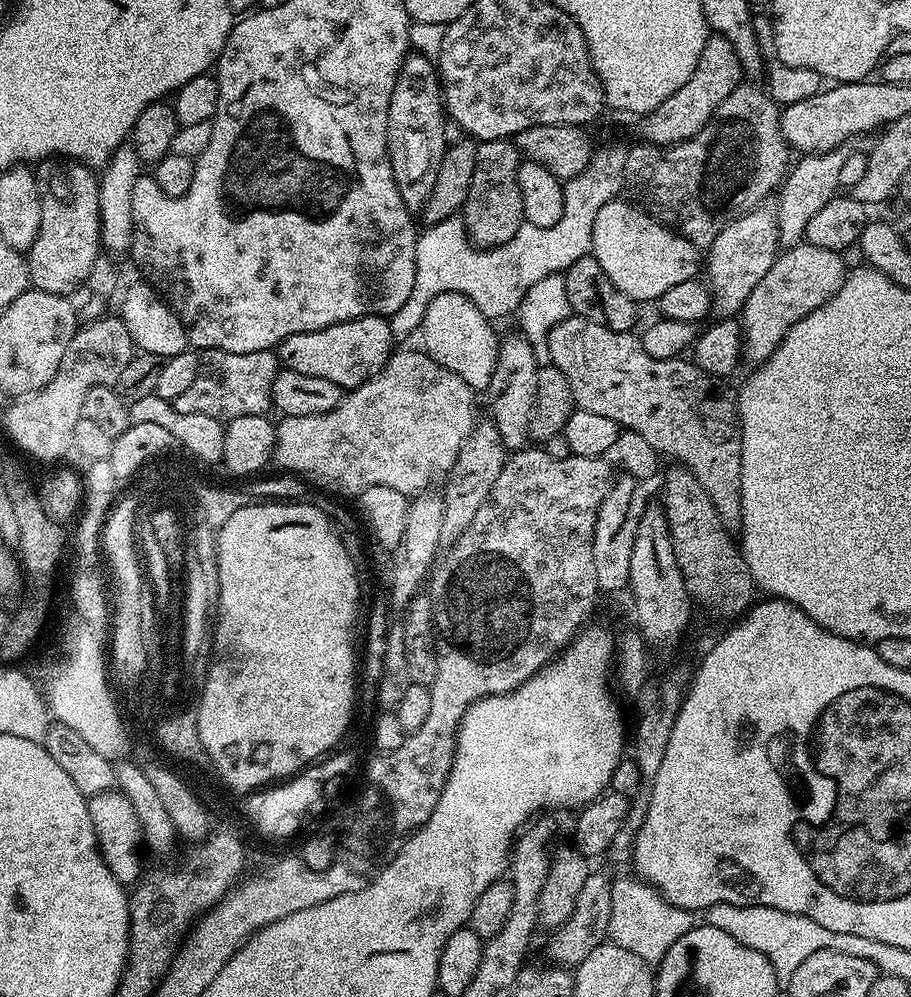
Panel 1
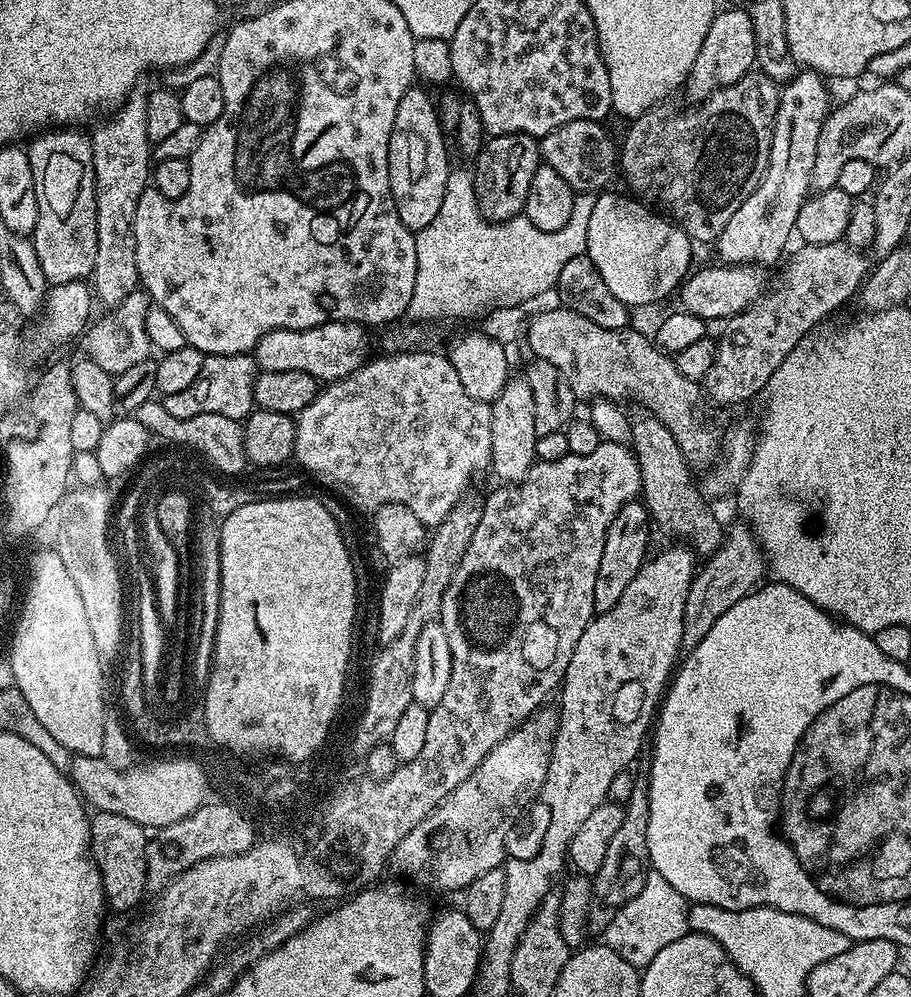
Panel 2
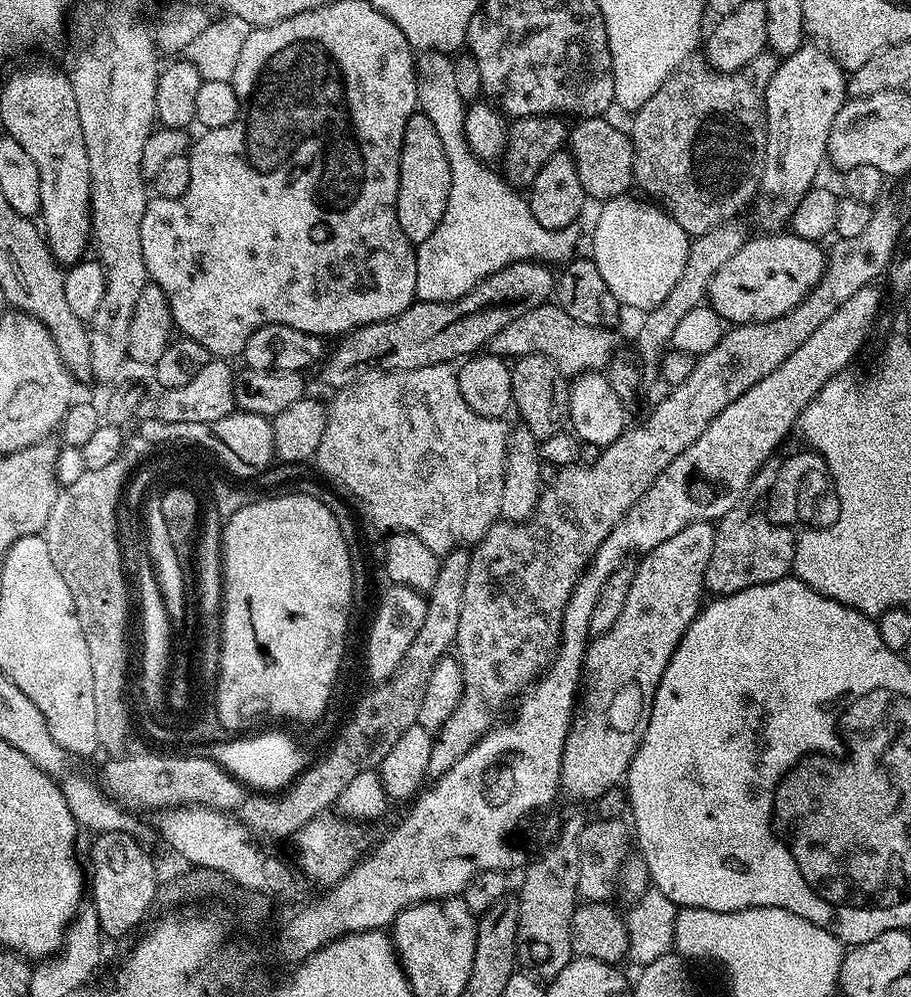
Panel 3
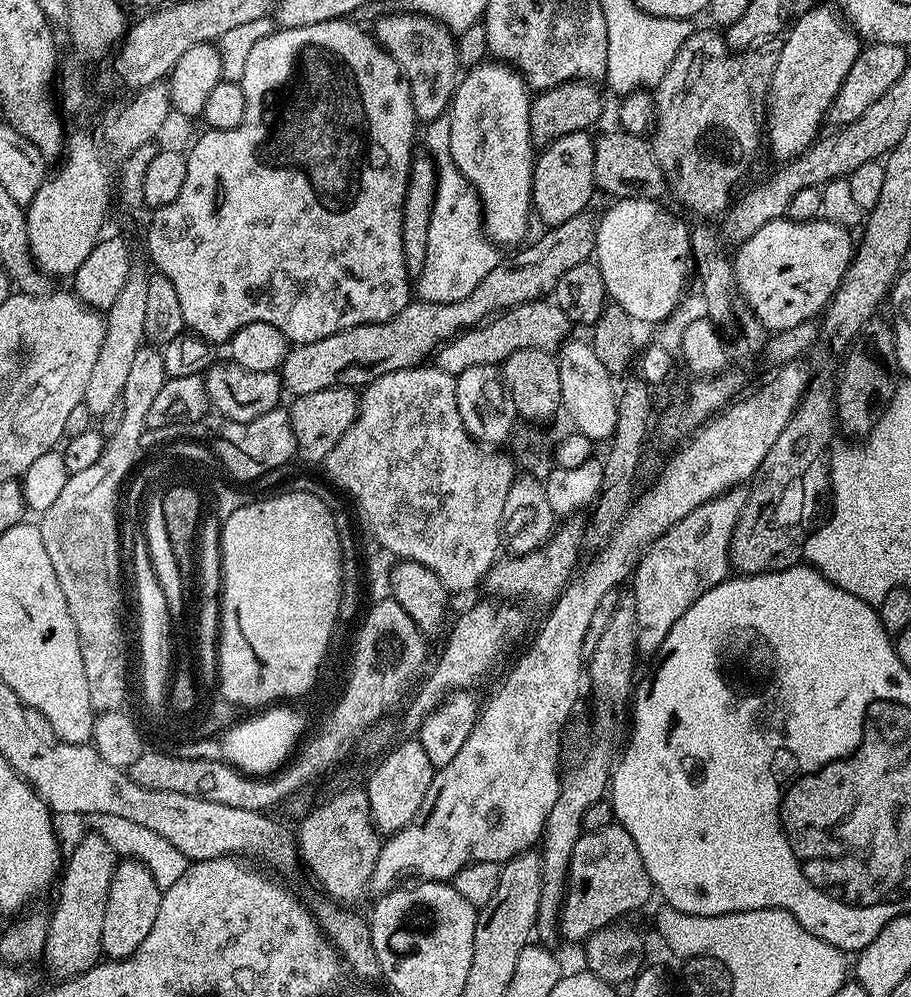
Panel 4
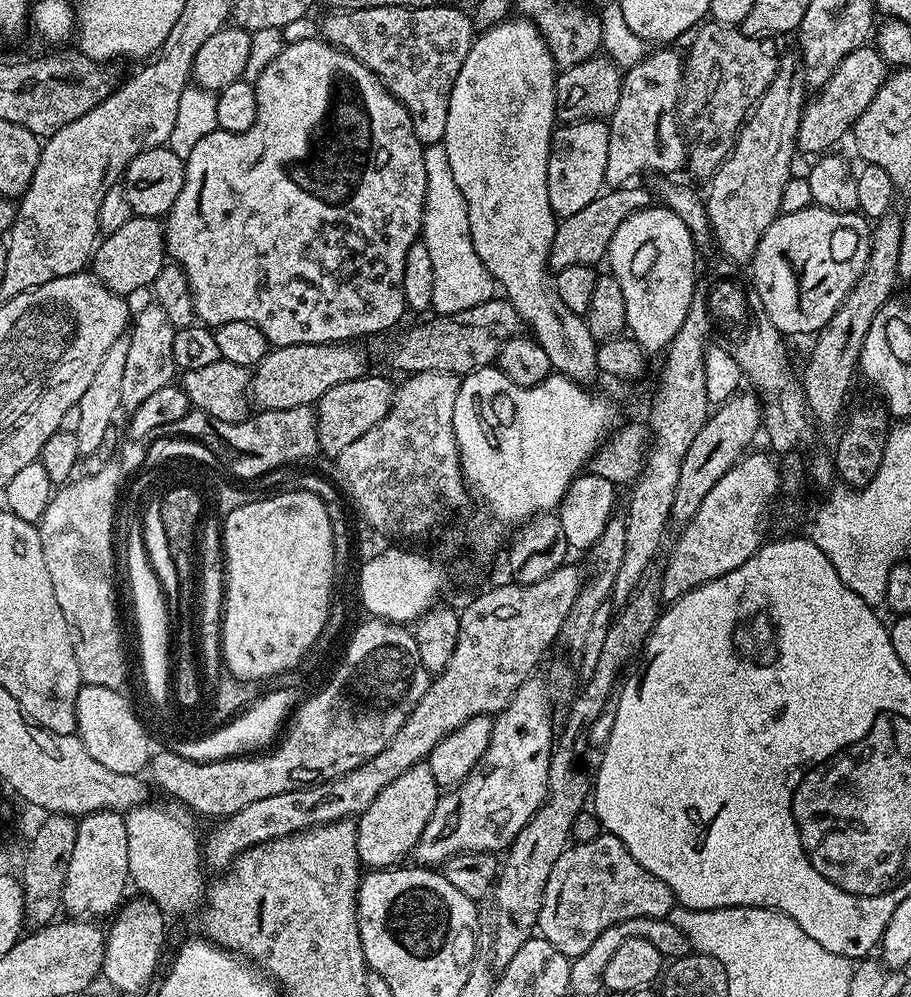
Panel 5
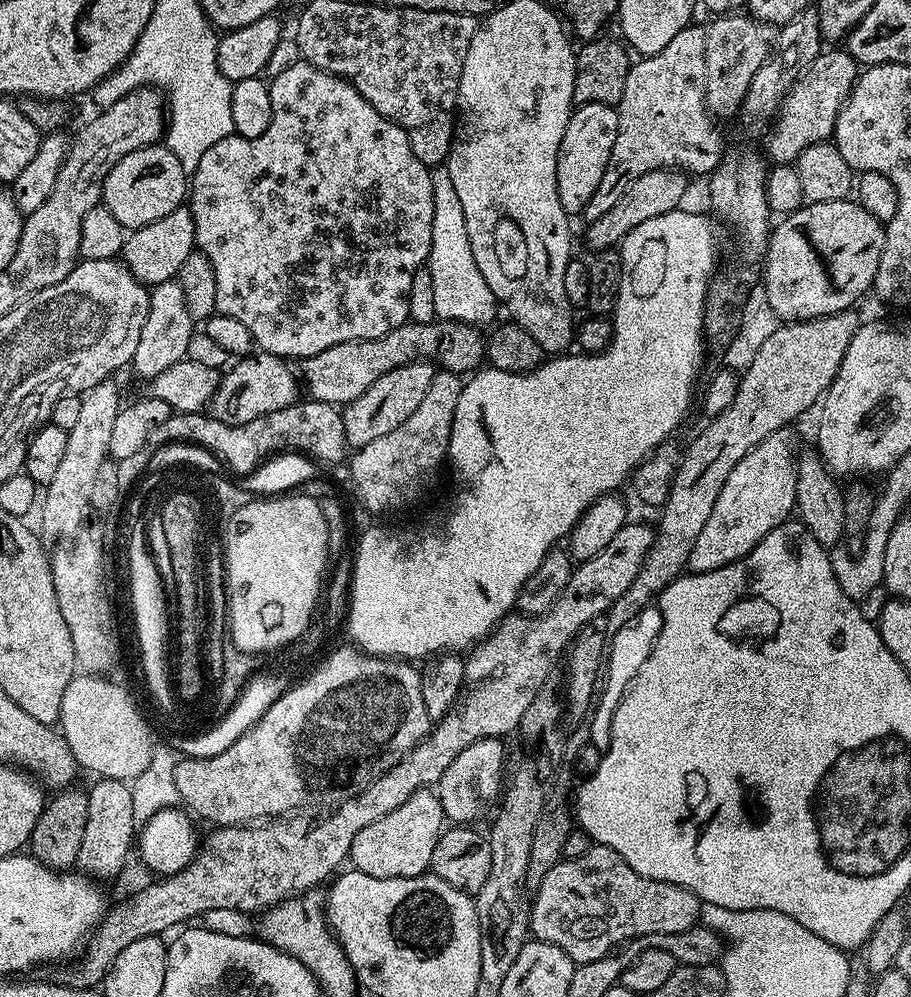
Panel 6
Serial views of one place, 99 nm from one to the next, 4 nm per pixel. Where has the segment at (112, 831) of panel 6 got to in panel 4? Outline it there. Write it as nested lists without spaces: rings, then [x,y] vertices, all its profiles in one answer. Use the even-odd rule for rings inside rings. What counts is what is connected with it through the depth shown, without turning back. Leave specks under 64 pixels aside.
[[[92,830],[88,834],[73,846],[69,856],[67,853],[58,880],[60,897],[56,900],[56,909],[50,912],[42,960],[48,963],[56,978],[81,976],[102,960],[102,922],[106,922],[106,902],[118,853],[99,833]]]

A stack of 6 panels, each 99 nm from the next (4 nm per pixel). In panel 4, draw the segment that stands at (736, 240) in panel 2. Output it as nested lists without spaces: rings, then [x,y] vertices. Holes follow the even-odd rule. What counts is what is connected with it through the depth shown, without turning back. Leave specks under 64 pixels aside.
[[[832,6],[802,13],[793,24],[791,21],[783,40],[784,45],[776,52],[766,105],[766,144],[772,147],[777,161],[787,162],[801,156],[817,139],[820,123],[825,123],[834,94],[842,90],[842,82],[846,82],[846,74],[850,74],[850,66],[858,58],[862,40]]]

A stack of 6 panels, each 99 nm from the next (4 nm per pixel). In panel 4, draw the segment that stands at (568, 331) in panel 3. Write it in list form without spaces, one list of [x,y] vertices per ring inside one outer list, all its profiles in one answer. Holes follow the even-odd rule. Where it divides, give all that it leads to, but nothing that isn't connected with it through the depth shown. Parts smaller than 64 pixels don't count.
[[[548,298],[532,300],[529,304],[519,304],[507,308],[490,320],[479,324],[453,340],[447,340],[435,353],[435,367],[451,376],[461,376],[470,366],[500,366],[514,350],[546,350],[555,353],[565,340],[569,339],[570,322],[558,305]]]

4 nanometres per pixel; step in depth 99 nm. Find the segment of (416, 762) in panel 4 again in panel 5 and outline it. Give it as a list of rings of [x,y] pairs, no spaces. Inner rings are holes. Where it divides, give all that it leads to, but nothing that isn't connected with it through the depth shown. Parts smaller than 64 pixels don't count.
[[[427,762],[410,766],[410,770],[398,774],[398,778],[394,778],[394,782],[386,785],[378,794],[378,798],[374,798],[374,802],[370,802],[368,809],[361,812],[356,820],[361,865],[368,870],[383,870],[397,867],[401,862],[407,861],[404,859],[407,856],[409,859],[415,853],[418,838],[422,838],[422,830],[426,830],[426,824],[430,822],[430,816],[434,814],[434,806],[438,806],[441,795],[440,783],[436,781],[434,774],[430,774],[430,766]]]

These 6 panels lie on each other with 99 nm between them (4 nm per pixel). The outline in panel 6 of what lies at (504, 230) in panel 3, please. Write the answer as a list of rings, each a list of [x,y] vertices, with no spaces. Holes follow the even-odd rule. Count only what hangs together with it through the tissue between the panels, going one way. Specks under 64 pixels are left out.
[[[433,167],[431,174],[434,190],[434,226],[426,266],[434,282],[434,310],[442,320],[457,320],[463,324],[477,326],[485,326],[484,324],[488,323],[491,325],[497,319],[495,316],[496,308],[498,312],[498,301],[490,286],[486,286],[486,278],[482,278],[478,262],[474,262],[474,250],[470,250],[462,202],[458,202],[458,194],[454,194],[454,182],[450,182],[447,167]]]

